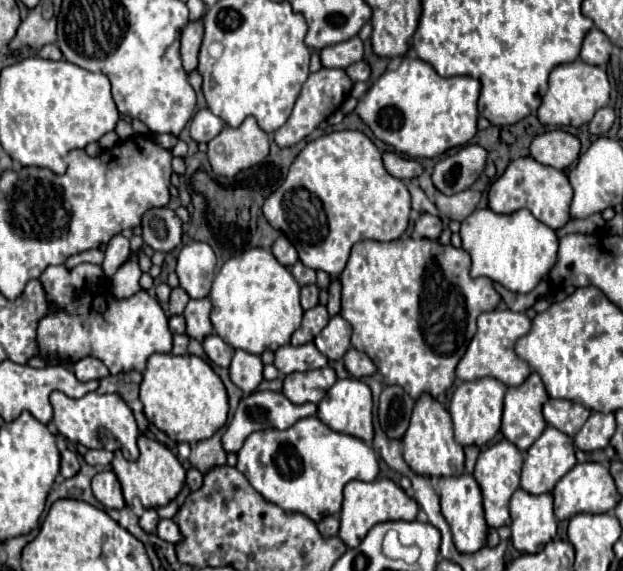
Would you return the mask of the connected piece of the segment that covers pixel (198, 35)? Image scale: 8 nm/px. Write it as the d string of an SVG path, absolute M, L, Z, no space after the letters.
M196 20L196 22L188 22L186 28L182 30L182 46L180 46L180 54L182 54L182 62L184 62L184 70L192 72L198 66L198 50L202 44L202 34L204 34L204 20Z

